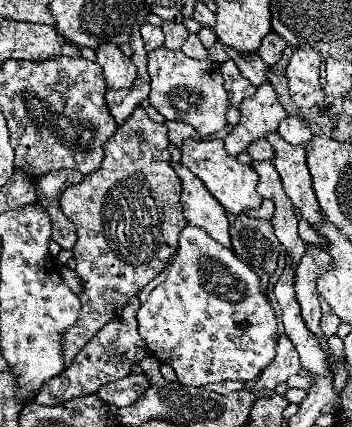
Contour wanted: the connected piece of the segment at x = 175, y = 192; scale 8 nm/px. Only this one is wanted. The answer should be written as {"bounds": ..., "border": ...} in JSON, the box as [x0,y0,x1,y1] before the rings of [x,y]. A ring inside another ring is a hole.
{"bounds":[60,107,186,367],"border":[[[138,107],[124,125],[106,141],[104,145],[104,161],[98,171],[86,175],[84,181],[78,185],[70,185],[62,197],[60,207],[64,215],[76,225],[76,245],[74,245],[74,259],[76,259],[76,273],[80,277],[82,293],[80,293],[80,313],[74,327],[66,329],[62,335],[62,357],[64,365],[70,367],[78,351],[84,347],[90,337],[94,337],[108,321],[122,315],[126,303],[138,295],[166,265],[166,261],[178,249],[180,231],[186,227],[186,219],[182,215],[180,205],[180,191],[182,183],[170,165],[170,151],[168,151],[168,129],[166,125],[154,123],[142,107]]]}

